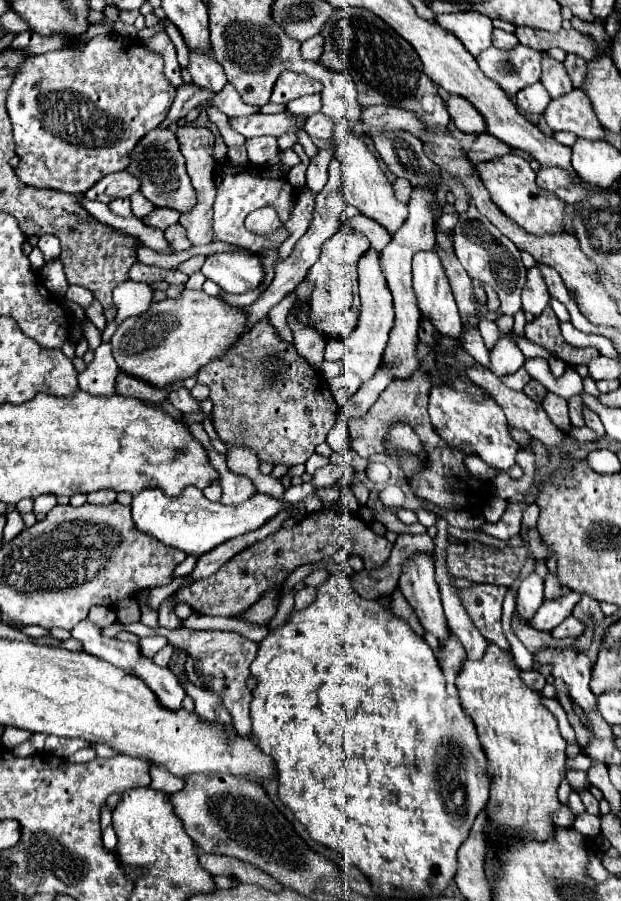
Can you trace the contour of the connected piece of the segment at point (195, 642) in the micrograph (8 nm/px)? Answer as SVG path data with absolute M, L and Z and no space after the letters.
M140 621L131 624L122 624L115 622L109 627L103 630L103 635L109 637L116 637L121 631L131 632L139 638L148 637L150 635L165 636L171 644L175 646L181 646L187 650L189 656L197 658L197 670L201 670L201 680L209 686L211 692L215 692L225 708L231 712L233 716L233 724L235 724L235 730L239 732L239 736L247 736L251 732L251 692L247 688L247 678L249 678L249 667L252 661L256 657L258 650L258 643L237 634L233 631L223 630L187 630L187 628L175 628L175 630L167 630L167 628L157 627L150 628Z

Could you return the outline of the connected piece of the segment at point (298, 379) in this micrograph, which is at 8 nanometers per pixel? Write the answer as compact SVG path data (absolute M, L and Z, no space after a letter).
M267 318L231 344L223 356L203 366L197 380L211 388L211 414L219 438L227 442L235 434L233 428L241 426L241 446L255 448L261 462L275 466L305 464L315 448L325 442L339 416L335 398L327 392L327 384L321 384L323 374L309 366L293 344L281 340Z

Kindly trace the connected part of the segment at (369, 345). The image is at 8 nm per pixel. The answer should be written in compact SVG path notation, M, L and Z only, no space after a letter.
M373 248L359 260L359 296L361 296L361 316L359 316L361 322L347 342L347 354L343 356L343 362L353 374L361 378L361 382L367 382L371 380L371 376L375 374L375 370L383 360L389 332L395 320L391 292L387 288L387 282L383 280L383 272L379 266L379 252L375 252Z

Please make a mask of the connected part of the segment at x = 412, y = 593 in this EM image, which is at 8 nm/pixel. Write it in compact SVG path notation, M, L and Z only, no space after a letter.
M419 554L405 564L399 590L415 610L421 626L439 642L445 642L449 638L449 630L441 606L439 586L435 582L435 566L431 556Z

